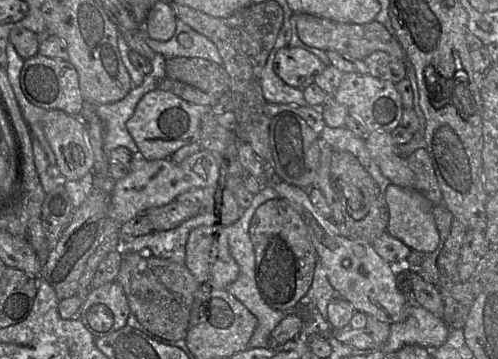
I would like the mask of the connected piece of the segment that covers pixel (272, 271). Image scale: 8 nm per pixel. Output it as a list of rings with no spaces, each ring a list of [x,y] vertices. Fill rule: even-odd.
[[[282,198],[261,204],[250,224],[250,237],[256,254],[256,275],[260,293],[273,309],[294,312],[307,295],[319,261],[308,226],[302,217]]]

